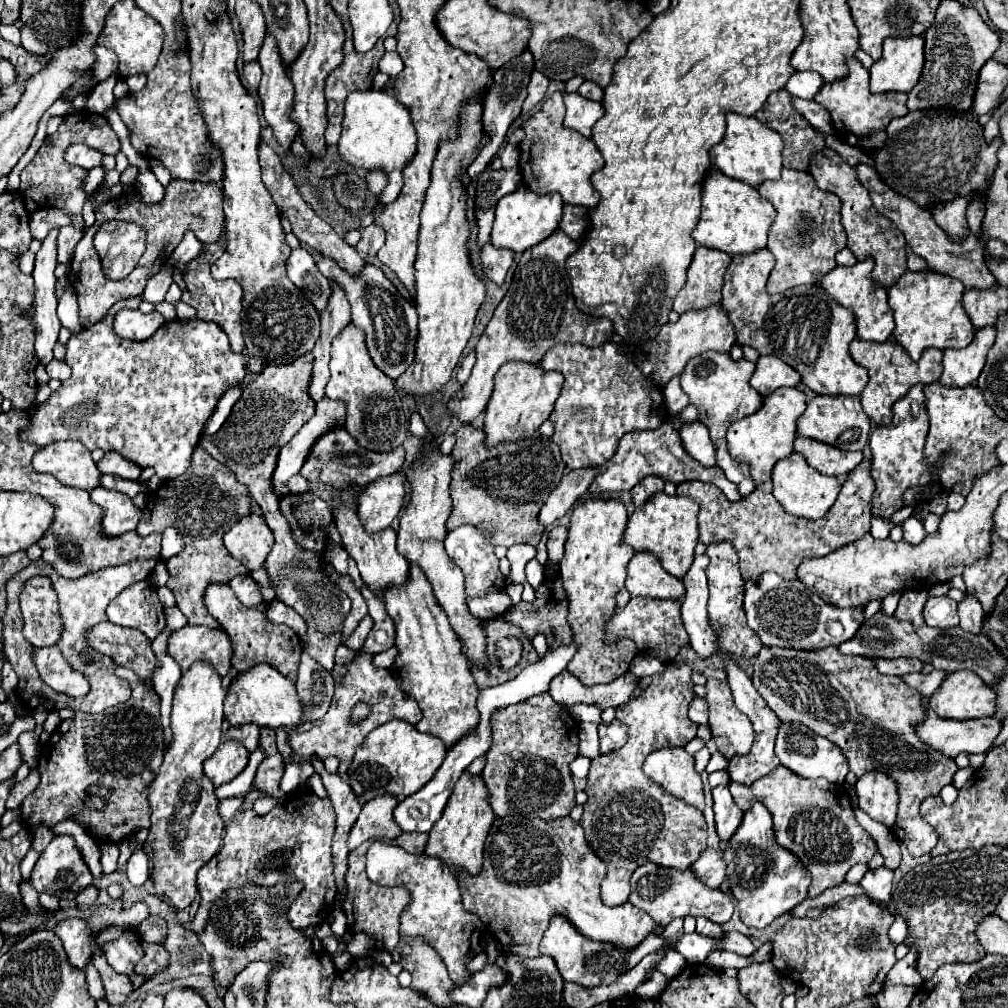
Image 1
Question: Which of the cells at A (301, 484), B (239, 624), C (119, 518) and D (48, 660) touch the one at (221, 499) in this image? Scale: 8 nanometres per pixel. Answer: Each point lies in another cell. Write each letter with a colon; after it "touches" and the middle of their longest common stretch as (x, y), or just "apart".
A: apart
B: touches (205, 603)
C: touches (139, 519)
D: apart

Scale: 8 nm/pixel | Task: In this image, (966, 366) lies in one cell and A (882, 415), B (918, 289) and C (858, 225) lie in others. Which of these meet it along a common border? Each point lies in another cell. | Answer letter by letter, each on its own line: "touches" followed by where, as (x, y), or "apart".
A: touches (942, 366)
B: touches (964, 346)
C: apart

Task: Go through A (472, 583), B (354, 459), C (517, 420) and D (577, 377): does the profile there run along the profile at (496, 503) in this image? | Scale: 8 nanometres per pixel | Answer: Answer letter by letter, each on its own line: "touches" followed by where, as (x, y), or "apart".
A: touches (475, 528)
B: apart
C: touches (505, 441)
D: touches (559, 452)

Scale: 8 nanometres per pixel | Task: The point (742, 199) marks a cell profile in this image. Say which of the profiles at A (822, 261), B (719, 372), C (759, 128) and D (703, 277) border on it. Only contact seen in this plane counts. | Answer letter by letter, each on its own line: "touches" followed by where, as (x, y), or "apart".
A: touches (773, 208)
B: apart
C: touches (733, 177)
D: touches (714, 248)

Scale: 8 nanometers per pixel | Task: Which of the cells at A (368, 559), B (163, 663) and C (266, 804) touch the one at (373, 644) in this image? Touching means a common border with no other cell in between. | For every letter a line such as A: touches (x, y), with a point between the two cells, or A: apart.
A: touches (371, 590)
B: apart
C: apart

